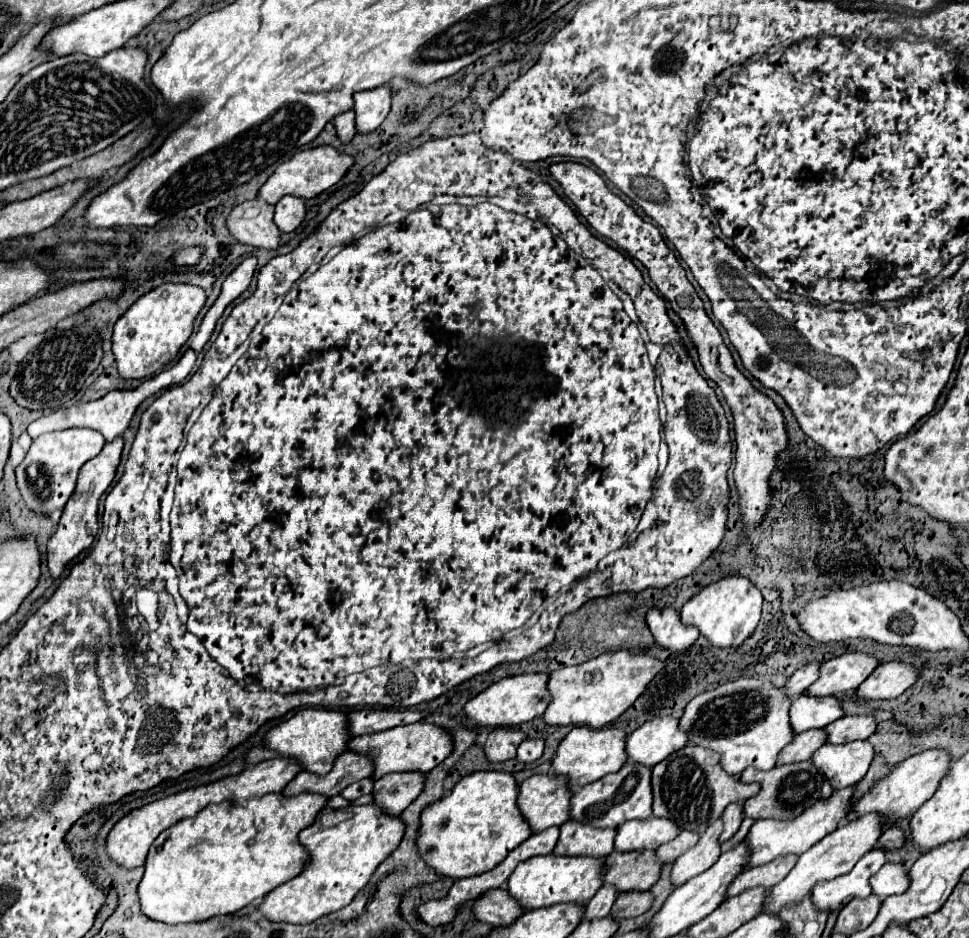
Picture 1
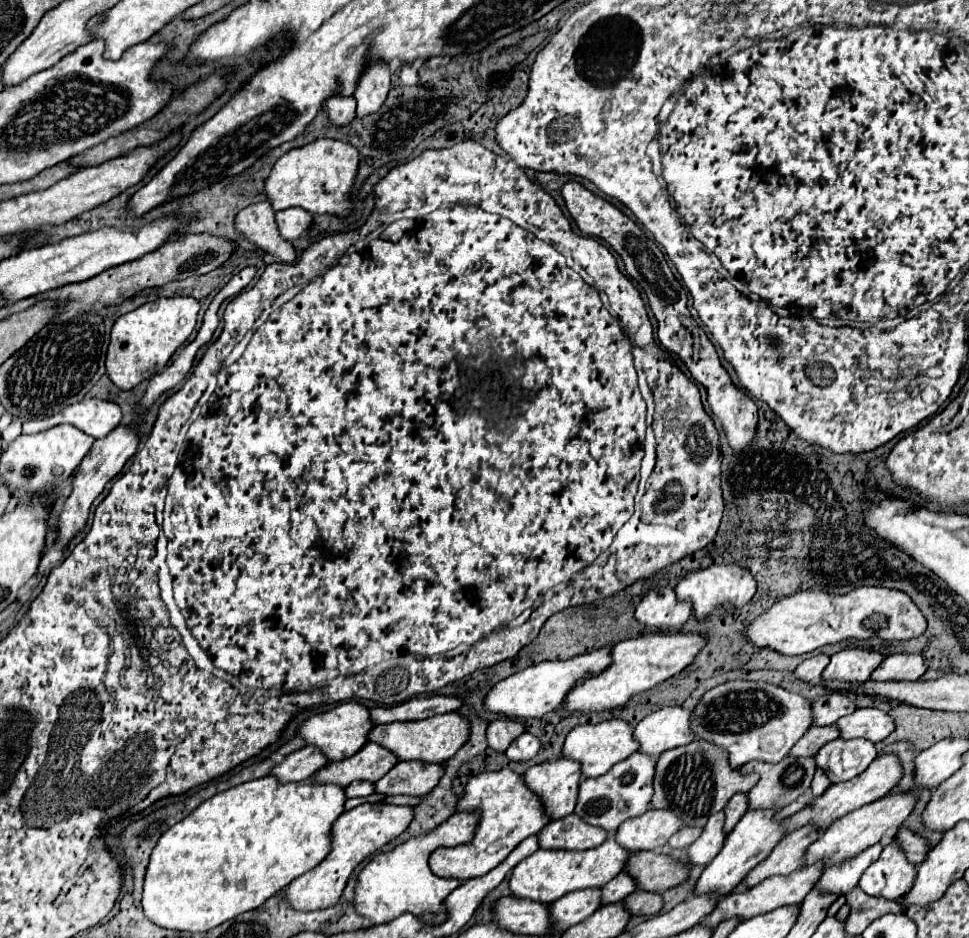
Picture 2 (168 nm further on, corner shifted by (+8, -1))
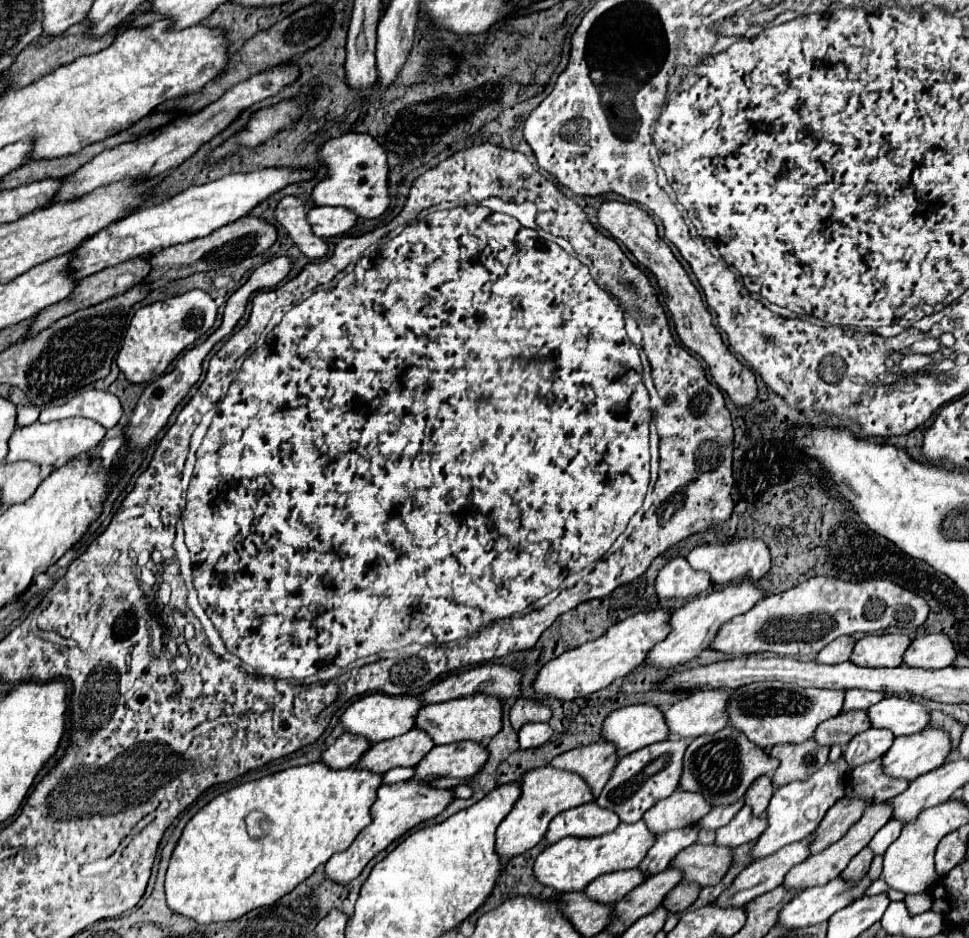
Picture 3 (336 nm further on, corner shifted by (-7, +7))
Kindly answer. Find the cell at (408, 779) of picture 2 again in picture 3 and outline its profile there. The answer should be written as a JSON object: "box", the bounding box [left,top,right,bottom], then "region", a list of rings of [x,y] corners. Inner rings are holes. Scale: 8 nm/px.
{"box":[415,741,487,781],"region":[[[477,741],[437,745],[415,767],[415,779],[433,781],[439,777],[471,777],[483,769],[487,759],[487,747]]]}

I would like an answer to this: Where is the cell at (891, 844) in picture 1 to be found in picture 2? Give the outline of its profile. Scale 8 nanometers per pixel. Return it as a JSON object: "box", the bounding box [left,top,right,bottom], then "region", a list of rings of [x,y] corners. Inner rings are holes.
{"box":[896,827,928,863],"region":[[[906,827],[898,829],[896,841],[898,841],[898,847],[904,851],[904,855],[910,863],[920,863],[928,853],[928,841],[924,837],[912,833]]]}

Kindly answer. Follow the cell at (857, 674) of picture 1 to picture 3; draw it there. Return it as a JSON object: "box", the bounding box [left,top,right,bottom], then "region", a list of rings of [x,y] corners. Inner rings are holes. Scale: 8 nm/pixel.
{"box":[851,635,911,667],"region":[[[865,635],[855,643],[851,663],[861,667],[899,667],[909,645],[911,637],[907,635]]]}

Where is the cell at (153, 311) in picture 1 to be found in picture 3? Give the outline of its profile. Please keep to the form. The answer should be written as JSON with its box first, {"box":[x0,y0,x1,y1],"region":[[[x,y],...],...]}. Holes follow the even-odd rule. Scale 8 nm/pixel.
{"box":[117,289,217,383],"region":[[[199,289],[141,307],[131,319],[129,331],[117,357],[117,367],[127,377],[129,383],[147,383],[157,379],[159,375],[165,373],[169,363],[185,347],[199,341],[213,327],[215,317],[217,317],[215,301],[205,291]]]}

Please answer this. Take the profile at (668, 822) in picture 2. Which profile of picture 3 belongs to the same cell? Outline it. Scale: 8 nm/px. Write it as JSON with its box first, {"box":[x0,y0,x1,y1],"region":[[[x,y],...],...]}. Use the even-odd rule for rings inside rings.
{"box":[643,789,711,835],"region":[[[677,789],[667,799],[655,803],[643,815],[643,821],[655,835],[661,835],[669,829],[683,829],[687,825],[697,823],[709,811],[711,811],[711,805],[707,805],[701,793],[687,793]]]}

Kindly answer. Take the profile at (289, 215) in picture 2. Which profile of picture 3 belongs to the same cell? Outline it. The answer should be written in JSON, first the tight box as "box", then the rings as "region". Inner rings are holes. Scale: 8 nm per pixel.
{"box":[307,207,357,237],"region":[[[313,207],[307,213],[307,221],[317,237],[337,237],[357,223],[357,215],[343,207]]]}

